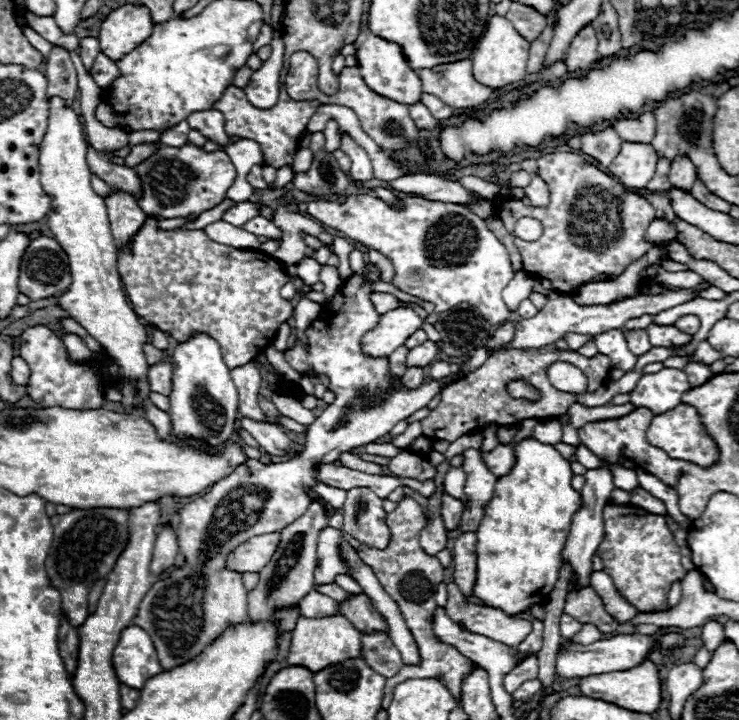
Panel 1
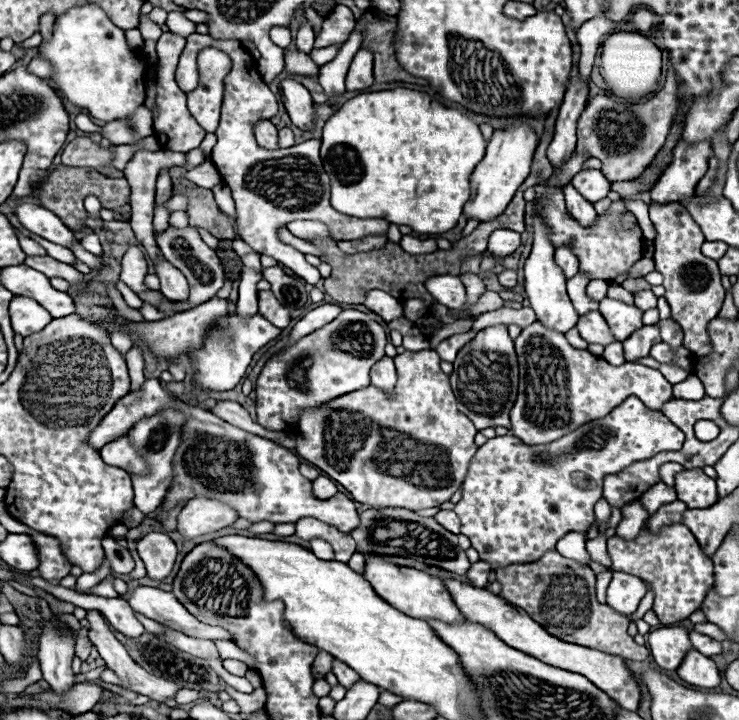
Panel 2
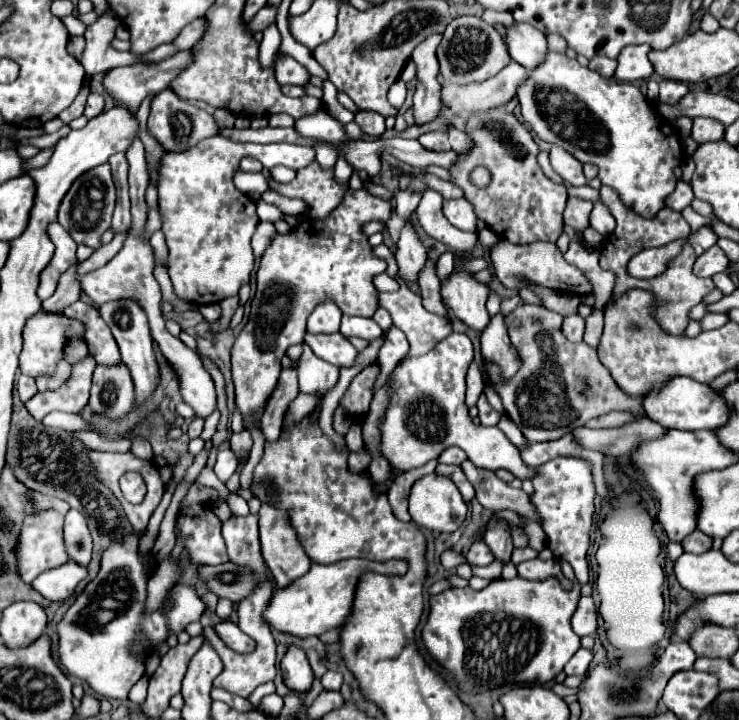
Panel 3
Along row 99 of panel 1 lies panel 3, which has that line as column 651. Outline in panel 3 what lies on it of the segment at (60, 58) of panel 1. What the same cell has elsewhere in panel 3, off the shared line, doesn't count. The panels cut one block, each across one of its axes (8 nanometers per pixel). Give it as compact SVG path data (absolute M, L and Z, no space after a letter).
M646 44L640 46L626 46L620 56L618 56L618 68L614 78L620 82L634 82L634 80L646 80L654 74L654 66L648 58L648 48Z

